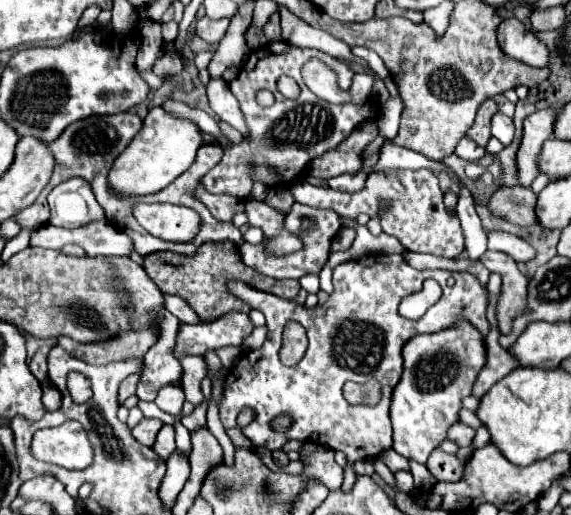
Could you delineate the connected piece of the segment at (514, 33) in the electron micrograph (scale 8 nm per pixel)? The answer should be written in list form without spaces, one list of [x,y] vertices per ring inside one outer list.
[[[515,17],[505,19],[501,27],[497,27],[497,43],[501,43],[501,51],[511,59],[531,67],[547,67],[547,47]]]

